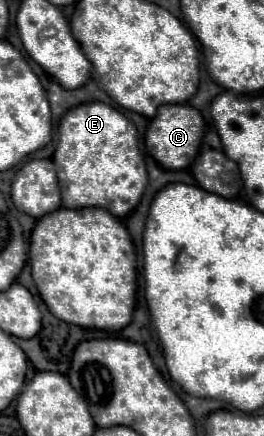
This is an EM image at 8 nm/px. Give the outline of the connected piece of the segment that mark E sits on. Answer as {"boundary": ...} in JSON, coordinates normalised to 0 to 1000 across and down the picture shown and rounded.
{"boundary":[[[311,236],[295,245],[273,245],[220,291],[227,319],[205,346],[205,378],[220,392],[220,422],[235,454],[235,470],[258,479],[303,479],[303,475],[386,475],[432,498],[485,493],[538,456],[545,429],[561,420],[553,374],[523,342],[523,305],[492,273],[477,273],[455,255],[402,236]]]}

